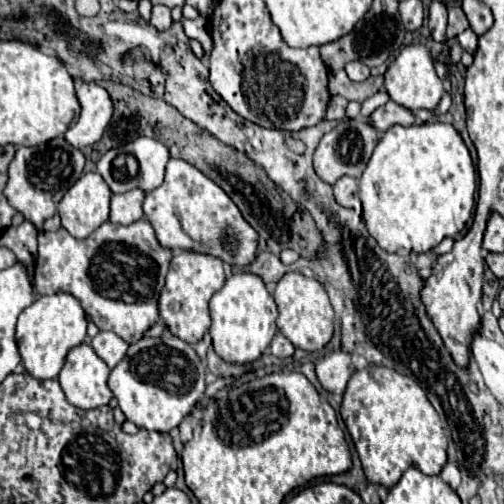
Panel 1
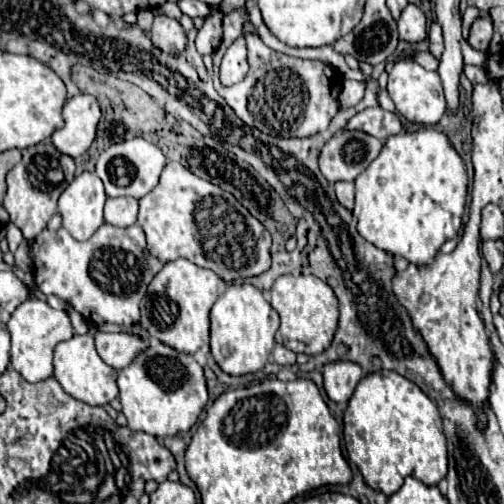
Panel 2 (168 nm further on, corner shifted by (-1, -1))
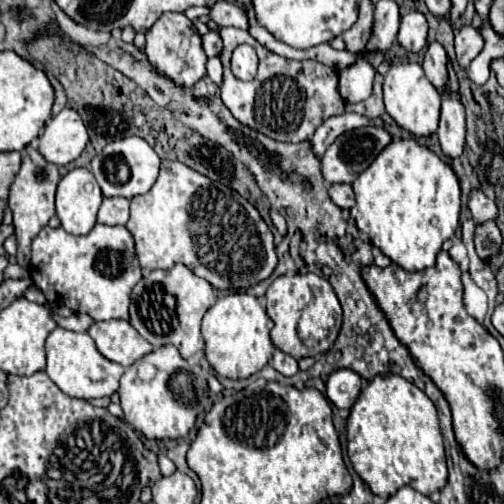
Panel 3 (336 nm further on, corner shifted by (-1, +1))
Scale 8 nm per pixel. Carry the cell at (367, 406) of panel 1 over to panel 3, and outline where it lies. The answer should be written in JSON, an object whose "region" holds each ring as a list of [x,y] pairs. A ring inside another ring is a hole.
{"region":[[[399,375],[375,377],[351,407],[351,415],[347,419],[347,455],[359,477],[369,485],[369,489],[375,495],[383,499],[391,497],[397,489],[405,485],[411,485],[415,491],[423,495],[431,495],[433,491],[439,491],[447,485],[445,449],[439,431],[437,409],[419,387],[411,385],[407,379]]]}

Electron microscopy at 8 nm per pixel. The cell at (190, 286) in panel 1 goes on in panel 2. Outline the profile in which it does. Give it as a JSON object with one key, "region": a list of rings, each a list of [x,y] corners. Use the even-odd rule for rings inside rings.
{"region":[[[175,259],[165,263],[159,275],[153,279],[147,299],[141,307],[141,327],[161,343],[183,351],[195,353],[209,341],[209,309],[219,297],[219,275],[211,269],[203,269],[187,259]]]}

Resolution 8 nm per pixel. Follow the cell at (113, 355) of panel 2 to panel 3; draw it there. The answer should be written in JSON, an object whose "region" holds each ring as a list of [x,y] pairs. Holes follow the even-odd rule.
{"region":[[[109,319],[109,321],[95,321],[87,331],[99,353],[109,361],[115,361],[123,367],[133,365],[143,355],[151,353],[153,347],[145,341],[129,321],[123,319]]]}

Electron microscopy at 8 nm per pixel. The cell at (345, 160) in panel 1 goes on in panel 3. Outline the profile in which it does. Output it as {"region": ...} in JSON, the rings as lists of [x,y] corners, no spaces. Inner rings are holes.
{"region":[[[365,125],[365,127],[359,127],[359,129],[353,129],[353,131],[339,135],[329,145],[325,155],[321,157],[323,179],[329,185],[333,185],[333,183],[353,183],[355,177],[359,173],[363,173],[389,143],[391,143],[391,135],[383,127],[375,127],[375,125]]]}

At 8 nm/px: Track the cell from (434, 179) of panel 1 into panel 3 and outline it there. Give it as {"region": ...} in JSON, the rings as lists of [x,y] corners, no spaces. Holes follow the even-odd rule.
{"region":[[[415,139],[391,141],[353,181],[353,191],[359,231],[405,271],[433,267],[441,245],[451,239],[459,227],[459,181],[445,161]]]}

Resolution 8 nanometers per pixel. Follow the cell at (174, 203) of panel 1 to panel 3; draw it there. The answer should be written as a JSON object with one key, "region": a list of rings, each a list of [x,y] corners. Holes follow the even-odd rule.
{"region":[[[163,159],[153,187],[145,195],[131,199],[131,219],[125,225],[135,239],[135,255],[141,269],[171,269],[175,263],[183,263],[195,275],[209,281],[215,289],[247,289],[259,281],[265,281],[277,265],[273,233],[259,211],[237,191],[225,189],[225,203],[217,203],[217,197],[219,191],[209,177],[193,171],[181,161]]]}

